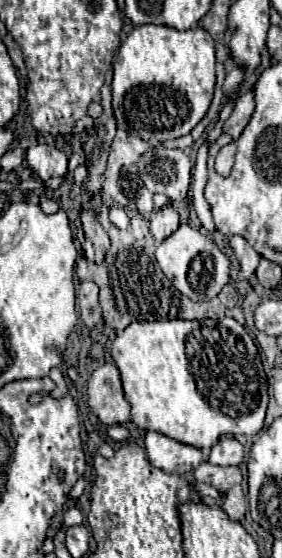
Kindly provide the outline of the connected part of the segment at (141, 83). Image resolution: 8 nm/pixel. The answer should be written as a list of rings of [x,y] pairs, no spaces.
[[[138,25],[134,27],[126,41],[118,49],[118,61],[114,63],[114,97],[112,107],[118,119],[118,127],[136,135],[144,141],[156,139],[160,143],[168,139],[178,139],[188,135],[198,121],[206,115],[212,95],[214,95],[214,39],[208,31],[192,27],[188,31],[178,31],[164,25]]]

